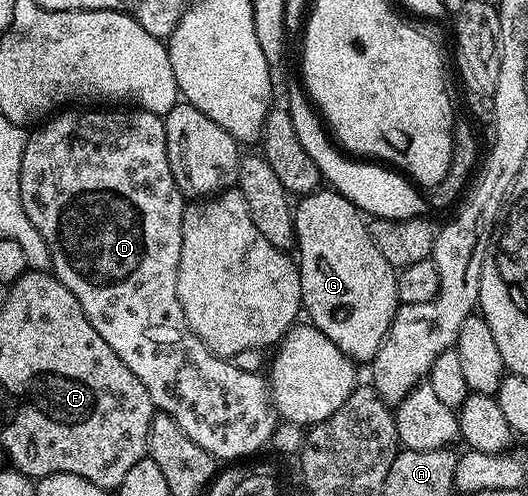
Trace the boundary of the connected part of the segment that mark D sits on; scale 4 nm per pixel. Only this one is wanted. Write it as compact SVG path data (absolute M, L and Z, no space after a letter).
M143 110L57 111L27 133L20 171L20 193L21 207L26 210L29 224L34 226L34 230L38 230L38 234L42 234L42 242L46 242L50 250L51 271L56 279L63 282L66 290L70 290L70 294L78 298L94 330L98 330L98 334L106 338L106 346L110 346L110 350L114 350L114 354L118 354L118 358L122 358L122 362L126 362L130 370L134 370L135 376L142 381L142 386L146 386L146 394L150 394L152 405L174 418L174 422L178 422L178 426L186 430L186 438L198 442L198 446L202 446L202 450L209 452L217 461L240 462L245 459L243 456L252 456L263 444L267 445L278 423L276 409L272 407L272 389L269 388L267 379L260 372L238 370L238 366L231 359L213 356L212 351L190 330L178 302L178 262L182 254L182 218L186 198L178 190L174 174L170 170L163 119Z

